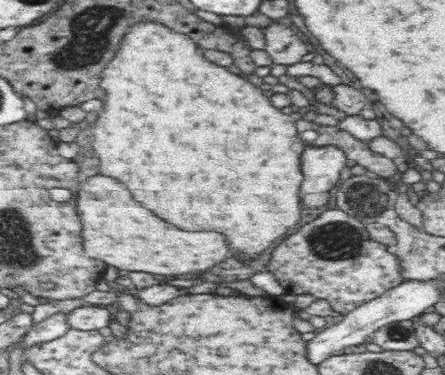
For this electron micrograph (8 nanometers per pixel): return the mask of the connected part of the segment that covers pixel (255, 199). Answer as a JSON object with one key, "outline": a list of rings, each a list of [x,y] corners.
{"outline":[[[144,22],[132,26],[120,44],[120,50],[116,56],[105,66],[103,77],[100,78],[100,85],[104,87],[105,98],[103,109],[99,112],[98,119],[93,123],[92,129],[92,150],[93,155],[100,160],[100,175],[112,176],[116,180],[124,180],[124,184],[136,194],[136,202],[140,202],[146,210],[152,210],[160,220],[174,224],[180,230],[188,232],[218,232],[224,236],[229,250],[228,256],[245,262],[247,264],[267,248],[270,248],[278,238],[282,238],[292,226],[300,222],[302,216],[301,200],[304,197],[301,192],[303,179],[300,172],[299,154],[305,149],[302,143],[303,138],[298,136],[295,121],[290,115],[282,113],[280,108],[270,106],[268,95],[260,87],[244,79],[244,76],[230,74],[226,67],[216,66],[208,62],[197,50],[191,36],[178,34],[164,25],[155,22]]]}

